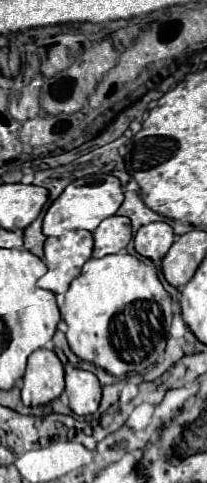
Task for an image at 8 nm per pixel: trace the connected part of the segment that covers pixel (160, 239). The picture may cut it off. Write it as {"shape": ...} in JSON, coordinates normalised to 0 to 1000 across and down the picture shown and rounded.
{"shape":[[[734,460],[686,468],[647,489],[647,513],[676,530],[705,530],[744,542],[773,542],[812,513],[841,505],[850,489],[831,468],[802,460]]]}

